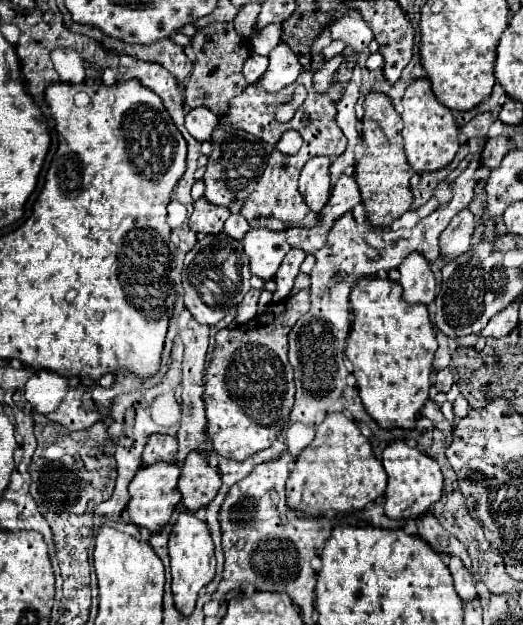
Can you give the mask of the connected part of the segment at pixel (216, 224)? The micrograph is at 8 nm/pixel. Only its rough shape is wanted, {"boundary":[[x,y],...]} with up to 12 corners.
{"boundary":[[194,203],[190,229],[194,233],[218,235],[230,211],[206,203]]}

